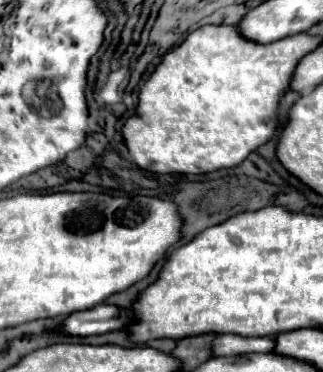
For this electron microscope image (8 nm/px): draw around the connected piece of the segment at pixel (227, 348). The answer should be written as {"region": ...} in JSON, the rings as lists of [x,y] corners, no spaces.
{"region":[[[216,336],[212,340],[212,356],[238,356],[252,352],[270,352],[274,348],[274,338],[242,338],[242,336]]]}

